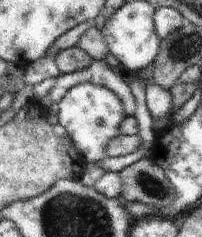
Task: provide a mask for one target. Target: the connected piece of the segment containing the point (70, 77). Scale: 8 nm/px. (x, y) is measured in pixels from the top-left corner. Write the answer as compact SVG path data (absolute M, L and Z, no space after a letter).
M94 60L83 71L62 74L56 81L56 85L44 97L34 97L32 101L36 101L44 110L48 110L54 103L59 103L59 100L62 99L68 89L80 83L92 83L92 85L106 87L120 99L127 115L135 116L135 98L131 93L129 85L120 75L113 73L104 60Z

